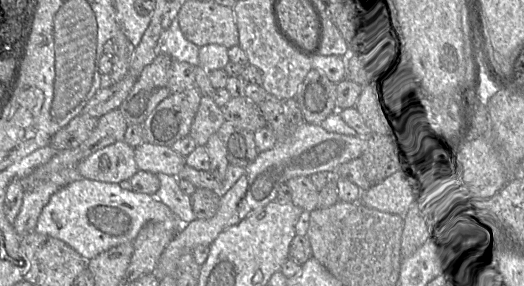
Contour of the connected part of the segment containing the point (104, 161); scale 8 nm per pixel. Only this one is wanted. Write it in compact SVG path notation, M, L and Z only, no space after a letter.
M124 141L91 154L77 165L80 178L105 183L129 180L137 171L134 148Z

